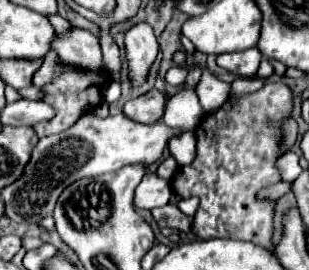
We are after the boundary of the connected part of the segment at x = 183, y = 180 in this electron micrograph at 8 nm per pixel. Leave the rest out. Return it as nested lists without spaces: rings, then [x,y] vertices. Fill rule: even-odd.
[[[269,82],[259,92],[241,96],[241,98],[229,98],[217,112],[205,114],[197,126],[197,156],[191,164],[179,168],[175,178],[171,180],[171,188],[183,196],[199,196],[199,212],[193,220],[193,234],[201,240],[211,238],[233,238],[233,240],[251,240],[255,244],[261,244],[269,250],[273,250],[271,244],[271,232],[273,232],[273,202],[259,202],[255,194],[269,186],[279,182],[279,172],[275,168],[275,160],[281,156],[281,150],[277,146],[281,136],[281,120],[291,114],[293,104],[293,92],[281,84],[281,82]]]

